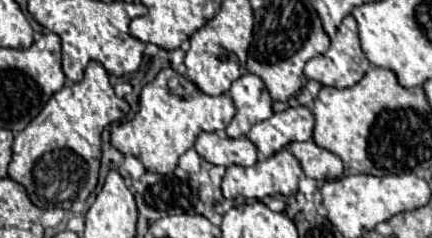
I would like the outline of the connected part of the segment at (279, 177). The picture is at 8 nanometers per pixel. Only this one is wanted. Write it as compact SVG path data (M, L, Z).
M280 150L274 156L270 156L262 162L256 162L250 168L228 166L226 174L222 178L222 194L224 194L224 198L244 196L244 198L256 198L256 200L262 200L262 198L274 196L274 194L294 196L298 192L298 180L300 178L302 178L302 168L300 168L298 160L288 150Z

